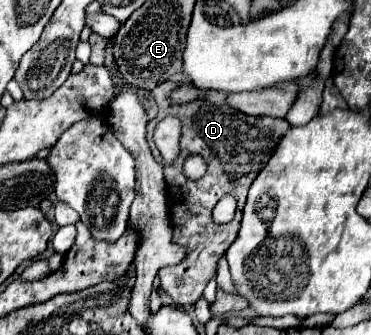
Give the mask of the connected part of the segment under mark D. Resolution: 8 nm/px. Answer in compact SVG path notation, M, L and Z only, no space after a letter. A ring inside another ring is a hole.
M176 74L168 82L158 84L152 94L160 108L158 116L148 122L148 144L152 150L152 156L158 164L164 166L164 178L170 190L170 212L172 212L172 226L174 226L174 238L172 242L178 246L184 246L186 258L176 266L166 266L158 272L160 288L174 300L176 306L194 304L198 296L204 292L208 280L214 276L218 258L228 250L228 246L236 240L240 220L242 220L242 208L246 204L248 188L252 186L254 178L262 170L262 166L272 158L276 146L280 144L280 138L288 132L290 124L284 118L272 118L272 116L248 116L240 110L234 110L226 102L226 94L220 90L202 90L204 98L186 102L186 104L172 104L170 94L174 88L194 88L188 74ZM166 116L176 116L182 122L182 136L180 136L180 154L172 164L164 164L162 154L158 152L152 134L160 120ZM188 154L202 154L208 162L208 170L204 178L200 180L188 180L182 174L182 162ZM224 194L236 194L238 198L238 210L230 224L214 224L212 222L212 208Z

